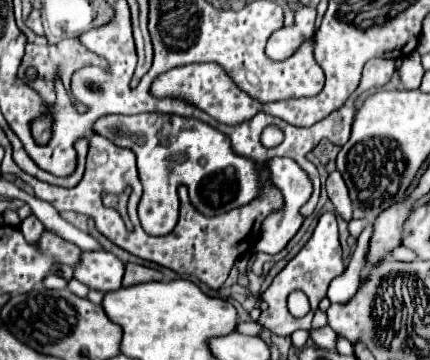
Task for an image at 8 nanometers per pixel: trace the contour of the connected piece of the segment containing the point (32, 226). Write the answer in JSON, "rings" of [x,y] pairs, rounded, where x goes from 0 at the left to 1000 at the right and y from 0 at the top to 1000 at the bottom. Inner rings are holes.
{"rings":[[[70,594],[65,606],[56,606],[56,611],[51,611],[47,639],[51,639],[51,650],[56,650],[56,661],[60,661],[65,672],[79,672],[79,667],[98,650],[102,628],[98,628],[98,617],[93,617],[79,594]]]}

